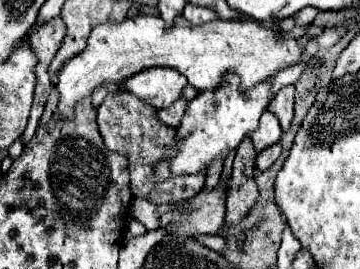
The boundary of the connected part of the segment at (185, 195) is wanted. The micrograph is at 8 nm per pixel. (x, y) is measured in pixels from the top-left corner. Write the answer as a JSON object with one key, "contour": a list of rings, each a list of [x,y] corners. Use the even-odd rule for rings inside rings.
{"contour":[[[119,89],[117,93],[111,93],[103,99],[103,103],[97,109],[97,125],[103,135],[105,145],[121,153],[129,159],[129,173],[131,173],[131,195],[133,197],[145,197],[147,201],[153,201],[155,205],[173,205],[177,201],[191,199],[201,191],[205,185],[205,173],[195,175],[171,175],[159,183],[155,183],[155,167],[159,161],[167,159],[167,147],[173,147],[177,143],[177,131],[169,125],[163,125],[157,119],[157,109],[143,101],[141,97],[127,93],[125,89]]]}

